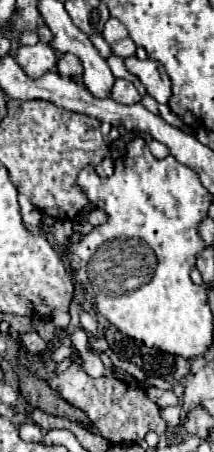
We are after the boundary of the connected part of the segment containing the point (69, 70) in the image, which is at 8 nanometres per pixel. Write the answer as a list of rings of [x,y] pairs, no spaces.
[[[62,53],[62,55],[58,57],[56,69],[58,69],[58,73],[60,73],[62,77],[76,77],[76,75],[82,75],[78,57],[74,57],[74,55],[70,55],[70,53]]]

